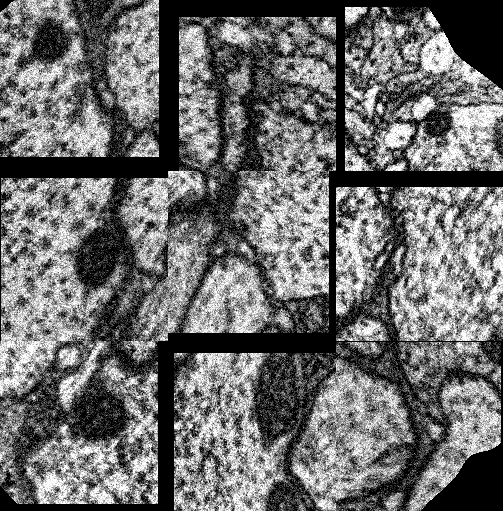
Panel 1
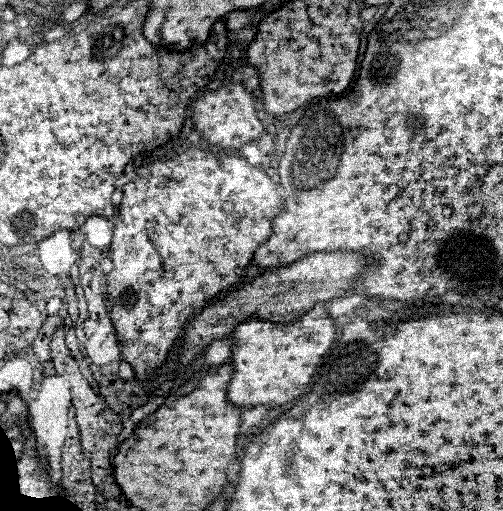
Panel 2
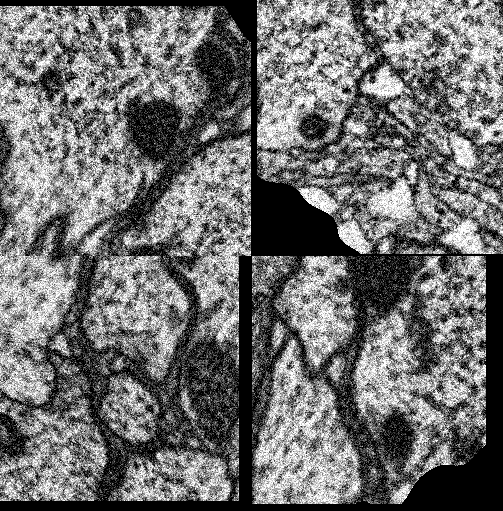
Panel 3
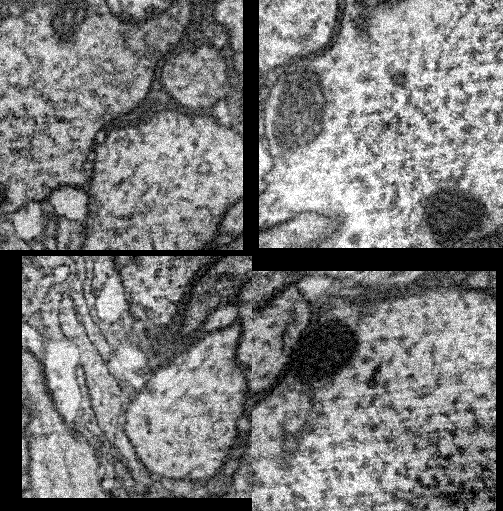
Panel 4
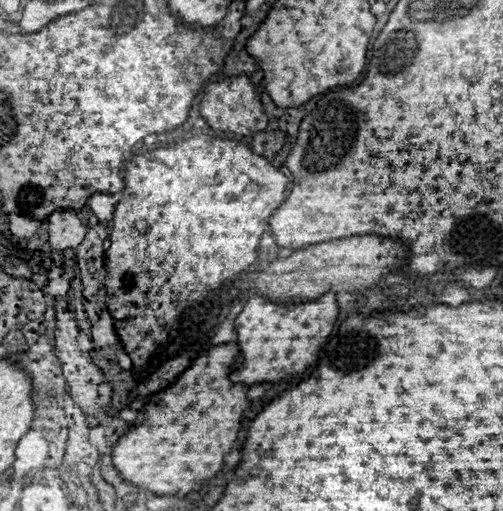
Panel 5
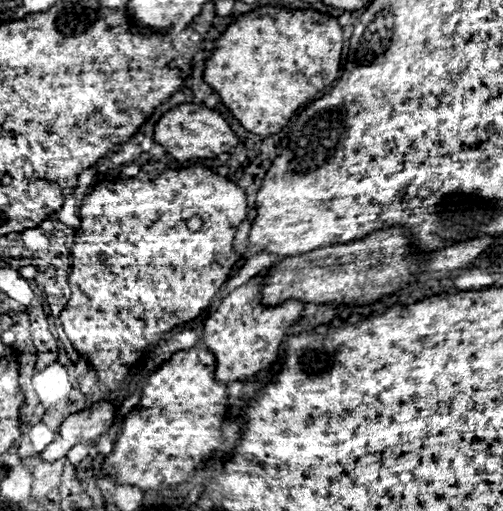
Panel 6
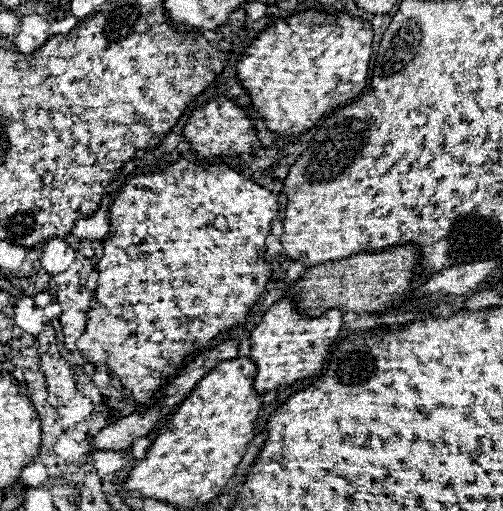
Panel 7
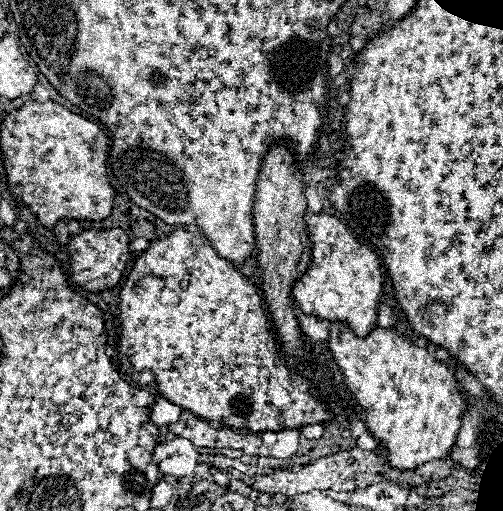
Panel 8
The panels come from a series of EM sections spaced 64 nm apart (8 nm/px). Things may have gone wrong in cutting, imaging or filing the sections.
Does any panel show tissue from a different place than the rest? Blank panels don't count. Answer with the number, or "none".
none

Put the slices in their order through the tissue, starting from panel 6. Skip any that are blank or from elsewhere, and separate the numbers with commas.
6, 7, 1, 5, 8, 2, 4, 3

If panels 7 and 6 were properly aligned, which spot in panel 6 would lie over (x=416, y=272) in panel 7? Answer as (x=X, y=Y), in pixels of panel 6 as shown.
(x=396, y=259)

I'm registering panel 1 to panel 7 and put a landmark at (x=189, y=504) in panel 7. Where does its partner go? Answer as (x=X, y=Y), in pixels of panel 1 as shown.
(x=119, y=23)

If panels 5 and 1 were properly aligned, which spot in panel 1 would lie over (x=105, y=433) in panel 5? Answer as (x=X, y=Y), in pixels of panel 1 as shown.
(x=234, y=42)

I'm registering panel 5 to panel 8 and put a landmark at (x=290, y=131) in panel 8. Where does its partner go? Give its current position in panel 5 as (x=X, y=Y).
(x=406, y=255)

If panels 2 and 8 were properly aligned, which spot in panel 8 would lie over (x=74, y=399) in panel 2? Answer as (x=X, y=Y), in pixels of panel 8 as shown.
(x=320, y=486)

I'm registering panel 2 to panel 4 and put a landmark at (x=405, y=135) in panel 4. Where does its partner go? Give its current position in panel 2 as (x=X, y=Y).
(x=419, y=182)

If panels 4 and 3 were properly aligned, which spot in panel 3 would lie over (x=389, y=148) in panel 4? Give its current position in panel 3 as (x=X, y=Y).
(x=66, y=103)

